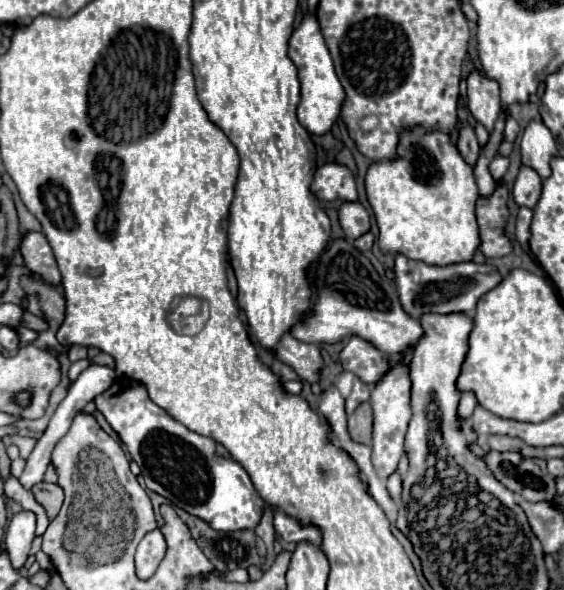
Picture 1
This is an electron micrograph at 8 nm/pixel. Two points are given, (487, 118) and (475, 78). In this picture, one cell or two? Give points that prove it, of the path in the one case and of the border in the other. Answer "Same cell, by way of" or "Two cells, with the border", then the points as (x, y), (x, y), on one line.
Same cell, by way of (485, 118), (483, 108), (476, 97)

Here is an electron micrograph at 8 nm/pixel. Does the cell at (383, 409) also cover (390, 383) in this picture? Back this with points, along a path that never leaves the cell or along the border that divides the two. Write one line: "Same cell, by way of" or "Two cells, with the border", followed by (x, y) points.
Same cell, by way of (382, 397)

